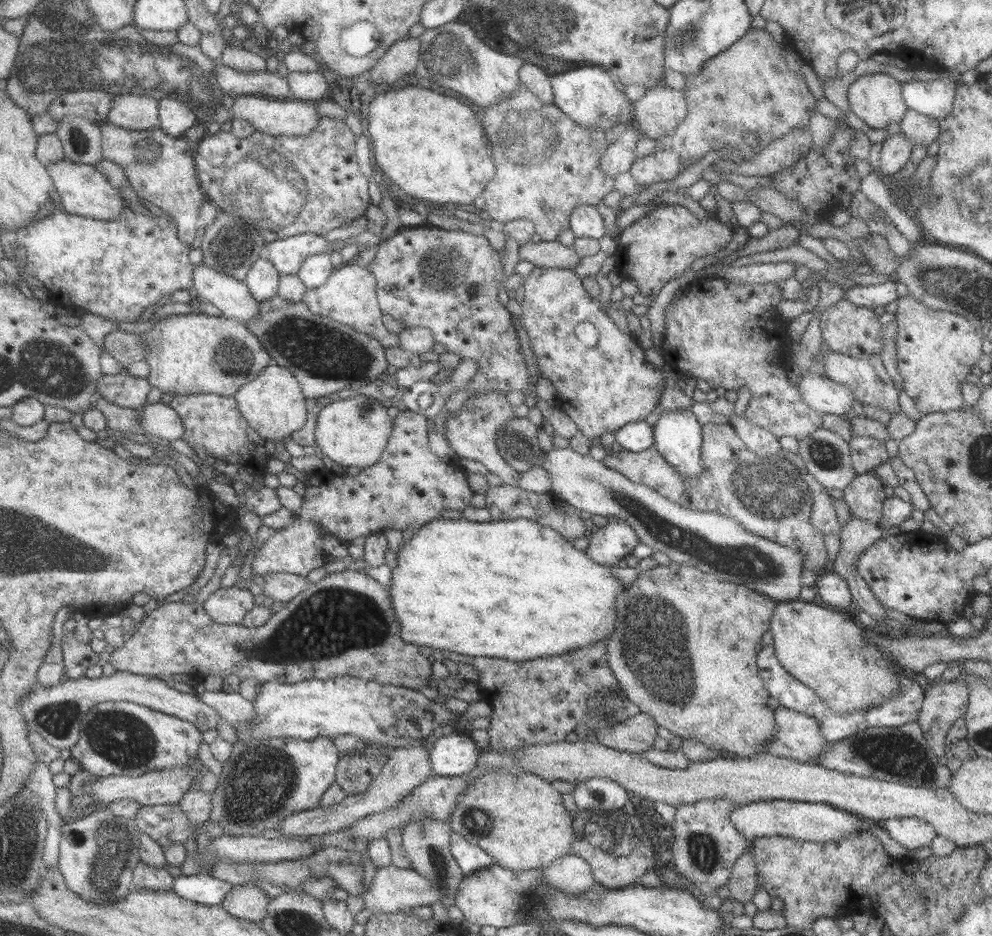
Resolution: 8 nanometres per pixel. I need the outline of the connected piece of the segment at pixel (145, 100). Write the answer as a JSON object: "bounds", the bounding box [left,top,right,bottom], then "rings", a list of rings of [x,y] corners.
{"bounds":[105,95,161,130],"rings":[[[114,95],[105,121],[123,130],[161,128],[158,119],[158,99],[150,95]]]}

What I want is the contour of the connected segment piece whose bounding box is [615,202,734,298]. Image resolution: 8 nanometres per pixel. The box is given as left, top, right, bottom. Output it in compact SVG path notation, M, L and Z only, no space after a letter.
M655 202L652 207L653 210L645 211L643 216L620 232L615 270L622 280L633 281L639 293L655 298L660 291L659 288L687 270L693 260L707 254L713 255L725 248L731 240L734 229L725 226L715 216L697 218L683 206L662 205Z

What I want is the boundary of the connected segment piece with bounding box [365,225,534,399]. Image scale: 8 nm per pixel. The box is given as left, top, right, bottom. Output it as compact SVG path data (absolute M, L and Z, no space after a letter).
M422 225L401 227L392 237L379 242L376 255L365 266L375 278L376 299L383 314L390 315L405 327L428 328L435 342L443 345L446 352L456 354L461 360L471 359L477 363L475 374L467 384L467 399L485 391L505 395L508 390L515 390L524 396L534 396L529 390L529 377L519 350L514 319L497 299L504 281L502 263L503 257L487 243L483 235L470 234L468 229L445 230Z

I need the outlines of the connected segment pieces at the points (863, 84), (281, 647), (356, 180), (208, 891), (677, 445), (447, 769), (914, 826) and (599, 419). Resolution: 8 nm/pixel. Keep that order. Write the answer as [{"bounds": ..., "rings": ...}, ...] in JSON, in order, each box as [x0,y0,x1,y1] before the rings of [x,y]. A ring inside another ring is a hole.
[{"bounds":[846,73,907,130],"rings":[[[884,73],[858,76],[846,92],[850,110],[871,129],[885,130],[889,123],[898,123],[907,110],[900,83]]]},{"bounds":[107,569,432,691],"rings":[[[345,569],[309,584],[279,612],[272,612],[265,625],[254,628],[215,624],[199,602],[163,603],[144,616],[134,634],[110,654],[107,662],[115,671],[154,677],[167,684],[177,674],[218,675],[222,679],[235,675],[241,682],[253,678],[257,688],[272,681],[295,684],[305,680],[354,677],[417,691],[431,684],[432,660],[420,654],[417,645],[401,641],[399,634],[401,627],[395,621],[388,589],[361,571]]]},{"bounds":[193,116,370,243],"rings":[[[322,116],[316,124],[307,136],[273,137],[254,131],[245,139],[239,139],[230,132],[205,134],[193,154],[202,193],[217,211],[237,216],[253,226],[266,243],[303,233],[323,237],[333,228],[365,216],[370,199],[368,182],[359,171],[354,154],[356,138],[339,118]]]},{"bounds":[171,872,232,905],"rings":[[[203,872],[179,875],[174,878],[171,892],[179,898],[202,905],[220,905],[225,895],[232,890],[232,885],[227,883]]]},{"bounds":[652,408,703,481],"rings":[[[689,408],[662,411],[659,411],[659,418],[652,426],[653,446],[667,461],[667,464],[684,478],[684,481],[696,481],[699,476],[703,475],[700,461],[703,427],[696,422]]]},{"bounds":[429,729,481,776],"rings":[[[466,729],[438,737],[429,752],[432,774],[463,776],[476,765],[481,750]]]},{"bounds":[880,817,936,852],"rings":[[[913,817],[887,818],[880,825],[910,852],[923,845],[929,847],[936,835],[928,822]]]},{"bounds":[520,267,662,438],"rings":[[[534,267],[523,282],[524,297],[520,302],[522,326],[528,335],[529,346],[534,354],[534,362],[543,378],[551,381],[555,388],[555,401],[565,410],[579,432],[588,438],[605,432],[614,433],[625,424],[643,421],[652,411],[657,410],[662,392],[662,367],[645,360],[645,351],[630,334],[621,332],[613,321],[601,311],[598,298],[593,298],[583,289],[582,280],[567,268]],[[579,322],[594,325],[597,342],[587,347],[575,337],[573,328]]]}]

